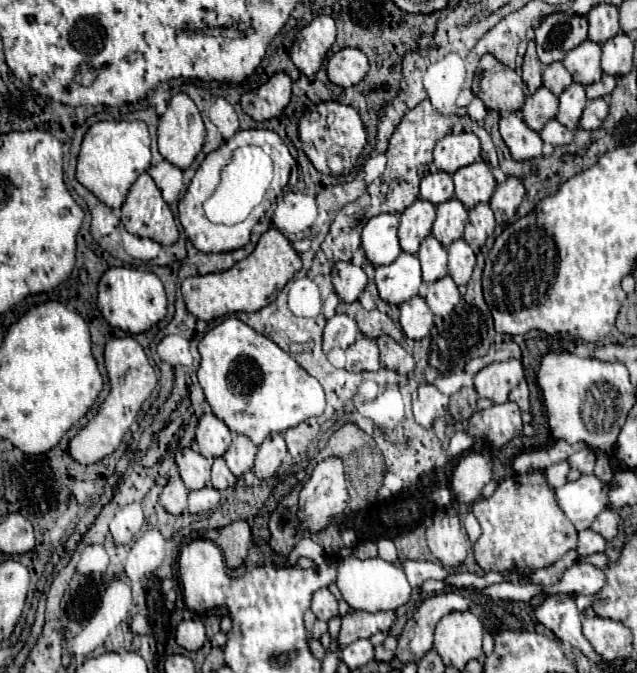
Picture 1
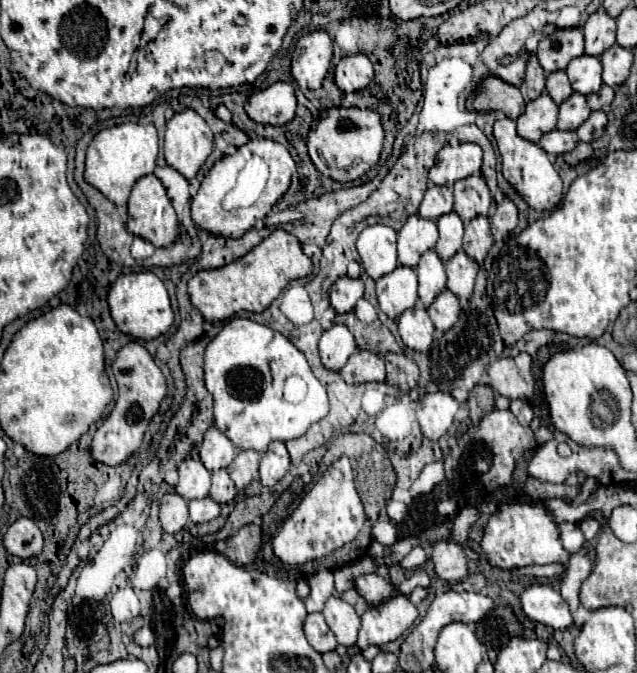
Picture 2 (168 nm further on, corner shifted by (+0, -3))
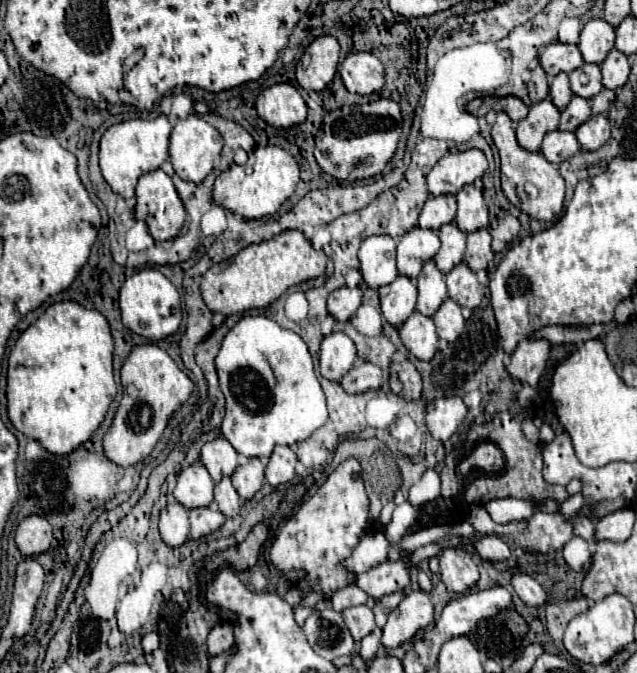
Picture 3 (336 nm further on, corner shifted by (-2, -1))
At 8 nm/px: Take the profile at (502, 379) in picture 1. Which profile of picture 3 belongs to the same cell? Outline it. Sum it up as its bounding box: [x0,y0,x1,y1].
[506,339,550,387]

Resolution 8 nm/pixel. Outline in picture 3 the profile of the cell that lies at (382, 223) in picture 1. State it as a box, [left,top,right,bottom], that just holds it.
[358,235,398,289]

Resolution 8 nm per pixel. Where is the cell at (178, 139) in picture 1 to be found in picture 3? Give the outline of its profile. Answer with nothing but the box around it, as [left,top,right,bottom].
[170,115,224,183]

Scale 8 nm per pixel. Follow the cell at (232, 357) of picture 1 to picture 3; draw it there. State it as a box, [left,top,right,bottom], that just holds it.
[216,315,328,457]

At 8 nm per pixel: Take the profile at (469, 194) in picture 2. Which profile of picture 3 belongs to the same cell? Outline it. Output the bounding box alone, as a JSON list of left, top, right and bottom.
[456,185,488,233]

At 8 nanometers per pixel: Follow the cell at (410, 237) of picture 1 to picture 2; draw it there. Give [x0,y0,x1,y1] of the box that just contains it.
[398,215,438,267]

